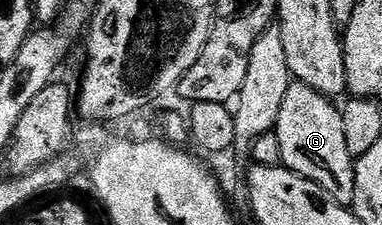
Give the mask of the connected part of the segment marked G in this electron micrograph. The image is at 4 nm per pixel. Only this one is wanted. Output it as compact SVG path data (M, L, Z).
M290 82L283 109L279 109L276 125L281 150L281 163L304 179L315 181L335 201L352 204L355 193L355 156L347 149L347 136L343 133L343 117L332 98L320 95L305 83Z

